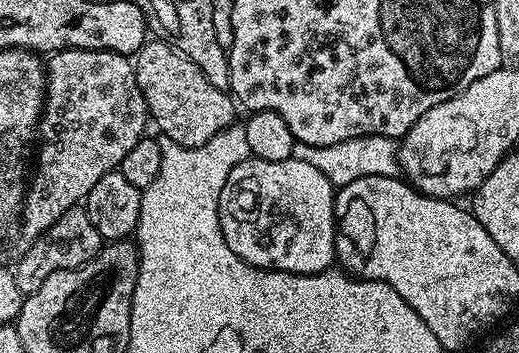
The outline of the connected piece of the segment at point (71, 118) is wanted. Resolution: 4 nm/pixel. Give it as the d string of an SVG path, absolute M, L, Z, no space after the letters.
M65 48L63 52L53 53L49 57L46 68L46 102L42 109L40 127L36 132L38 165L35 168L33 165L32 175L29 177L26 189L26 198L22 202L20 213L20 228L22 224L22 232L26 235L25 239L27 241L35 240L48 230L48 226L52 226L52 222L56 222L56 218L60 218L60 214L64 214L64 210L79 207L85 201L86 195L92 190L92 186L96 186L96 182L100 182L100 178L104 178L104 174L115 171L121 165L124 154L128 154L128 150L132 150L132 146L136 146L136 142L144 139L147 135L146 124L148 125L148 113L144 94L140 94L140 86L136 82L136 74L130 56L121 56L115 52L105 52L104 50L80 50L79 48Z

